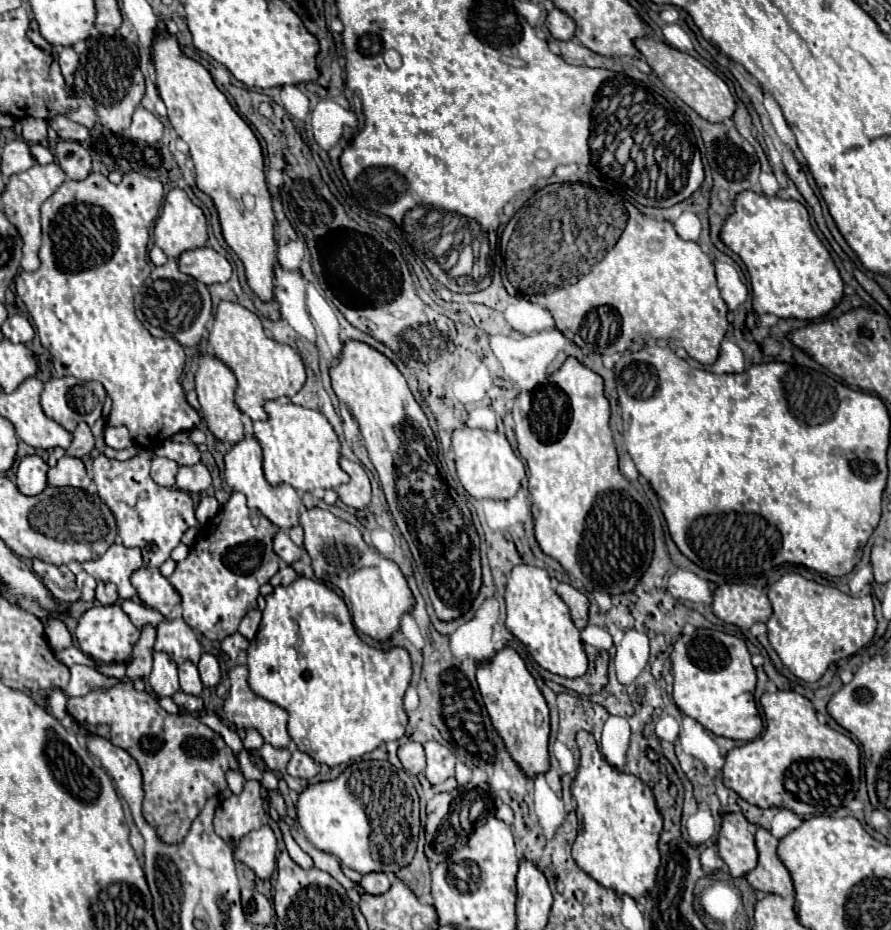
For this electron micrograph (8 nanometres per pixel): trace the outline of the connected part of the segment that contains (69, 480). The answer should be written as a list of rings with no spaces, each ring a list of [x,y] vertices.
[[[64,456],[58,460],[54,468],[48,470],[48,484],[50,486],[72,486],[72,488],[88,488],[90,476],[86,472],[86,466],[80,458]]]

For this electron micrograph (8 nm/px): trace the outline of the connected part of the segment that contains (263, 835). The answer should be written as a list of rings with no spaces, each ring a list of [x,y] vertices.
[[[270,826],[252,830],[244,838],[232,840],[230,844],[234,848],[236,860],[252,868],[258,878],[268,880],[272,876],[272,870],[276,866],[276,836]]]

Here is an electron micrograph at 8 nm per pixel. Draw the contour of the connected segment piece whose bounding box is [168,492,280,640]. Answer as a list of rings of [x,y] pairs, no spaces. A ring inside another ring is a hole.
[[[232,492],[216,518],[200,530],[188,558],[178,562],[174,574],[168,578],[182,598],[184,620],[192,630],[208,640],[224,640],[238,632],[242,616],[258,608],[256,598],[260,586],[278,572],[280,558],[272,544],[278,530],[280,528],[264,516],[260,516],[258,526],[252,526],[244,494]]]

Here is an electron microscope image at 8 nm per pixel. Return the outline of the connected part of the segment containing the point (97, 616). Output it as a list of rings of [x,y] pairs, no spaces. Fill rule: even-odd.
[[[98,604],[98,606],[88,608],[80,616],[78,626],[76,626],[76,640],[82,648],[82,652],[100,662],[124,662],[124,658],[128,658],[132,654],[132,648],[138,642],[138,638],[140,638],[140,630],[124,614],[120,604],[112,604],[112,606]]]

